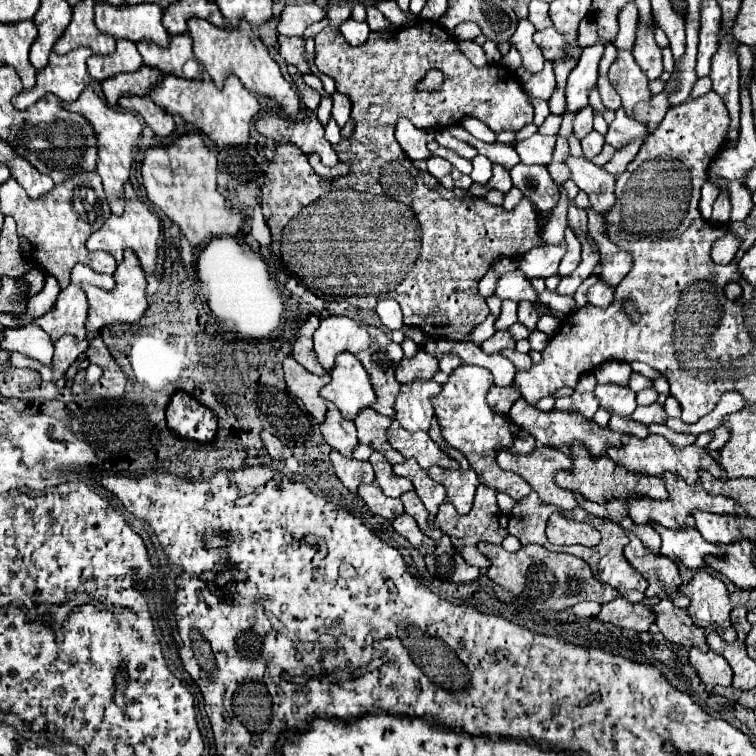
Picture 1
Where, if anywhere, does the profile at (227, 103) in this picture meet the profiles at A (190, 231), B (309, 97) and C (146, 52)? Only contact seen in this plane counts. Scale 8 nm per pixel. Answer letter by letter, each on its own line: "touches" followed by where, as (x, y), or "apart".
A: touches (200, 133)
B: apart
C: touches (172, 73)

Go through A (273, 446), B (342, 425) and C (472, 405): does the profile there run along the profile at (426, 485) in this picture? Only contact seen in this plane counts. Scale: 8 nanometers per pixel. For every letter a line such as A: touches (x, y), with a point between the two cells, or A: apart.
A: apart
B: apart
C: apart

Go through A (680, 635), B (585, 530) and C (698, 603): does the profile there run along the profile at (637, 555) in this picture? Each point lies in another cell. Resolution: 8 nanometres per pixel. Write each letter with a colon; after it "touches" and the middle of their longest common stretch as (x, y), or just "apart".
A: touches (674, 603)
B: apart
C: touches (684, 595)

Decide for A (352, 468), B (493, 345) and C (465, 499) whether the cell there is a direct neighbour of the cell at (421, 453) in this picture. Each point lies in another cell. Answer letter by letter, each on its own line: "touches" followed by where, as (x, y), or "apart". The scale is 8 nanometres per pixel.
A: apart
B: apart
C: touches (443, 468)

